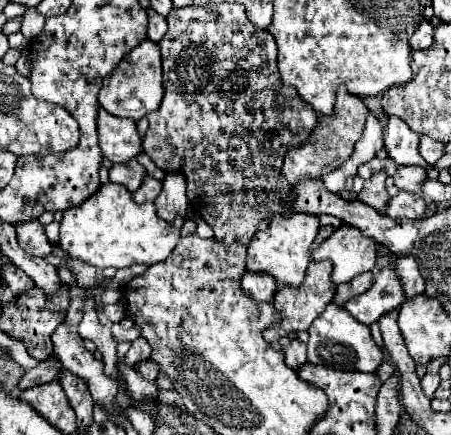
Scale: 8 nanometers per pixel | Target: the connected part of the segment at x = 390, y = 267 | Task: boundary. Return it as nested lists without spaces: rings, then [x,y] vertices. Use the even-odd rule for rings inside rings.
[[[378,245],[372,279],[372,287],[366,293],[350,299],[344,307],[356,321],[364,325],[378,323],[378,317],[398,309],[402,301],[406,301],[400,277],[396,273],[396,257],[384,245]]]

